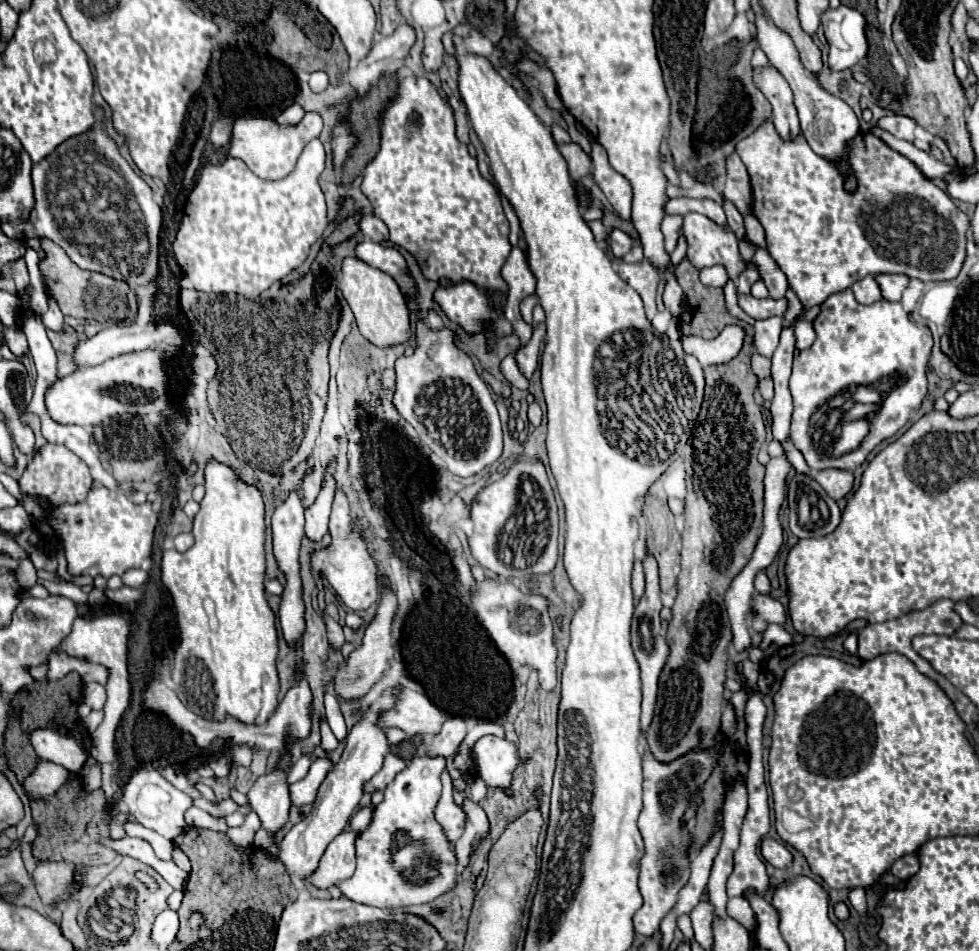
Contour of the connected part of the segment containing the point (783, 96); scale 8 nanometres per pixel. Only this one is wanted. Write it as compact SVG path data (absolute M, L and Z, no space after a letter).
M754 68L756 84L766 94L774 108L774 128L782 136L782 140L794 140L794 136L802 136L798 110L794 108L794 94L790 84L784 80L776 68Z

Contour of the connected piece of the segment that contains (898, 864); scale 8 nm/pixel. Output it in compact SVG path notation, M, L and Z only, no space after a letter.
M912 852L912 854L906 854L892 864L892 874L898 876L900 880L908 880L918 872L918 868L920 868L918 852Z

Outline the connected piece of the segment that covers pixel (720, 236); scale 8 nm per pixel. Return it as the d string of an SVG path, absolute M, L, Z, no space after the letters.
M686 214L684 216L684 236L688 240L688 260L698 270L700 268L706 268L706 266L722 264L722 266L728 268L728 276L736 280L738 274L746 268L746 264L742 262L742 258L738 254L738 242L736 242L736 236L732 234L732 230L730 228L720 228L708 216L702 216L702 214Z

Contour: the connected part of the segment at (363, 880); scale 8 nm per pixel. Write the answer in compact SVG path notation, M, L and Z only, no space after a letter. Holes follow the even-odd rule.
M414 756L406 770L402 770L394 782L384 790L384 800L374 808L370 826L356 838L356 872L344 880L338 888L344 896L354 902L376 906L376 908L402 908L412 904L426 904L456 886L460 876L456 866L456 856L452 844L446 840L446 832L434 818L434 808L442 794L442 772L446 770L446 760L442 756ZM396 830L408 830L412 844L406 844L390 856L390 844ZM428 850L430 856L438 858L438 876L426 884L408 884L402 876L402 868L412 868L414 860Z

